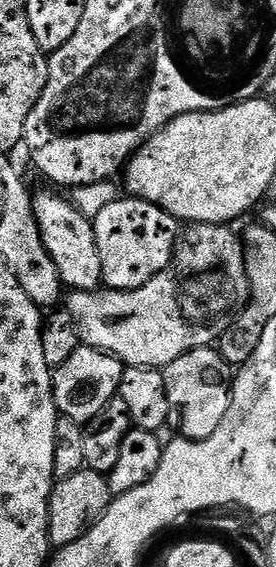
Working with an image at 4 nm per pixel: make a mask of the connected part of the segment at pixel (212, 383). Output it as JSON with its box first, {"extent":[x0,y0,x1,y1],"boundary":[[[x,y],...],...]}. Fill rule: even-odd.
{"extent":[163,346,233,443],"boundary":[[[214,346],[193,349],[168,365],[163,376],[169,393],[169,423],[179,430],[176,431],[178,438],[191,439],[196,443],[213,437],[213,433],[217,433],[217,425],[225,421],[233,382],[232,368],[220,357],[218,350]]]}

